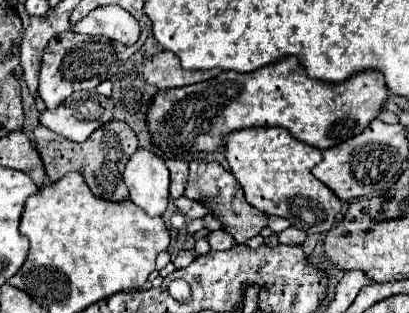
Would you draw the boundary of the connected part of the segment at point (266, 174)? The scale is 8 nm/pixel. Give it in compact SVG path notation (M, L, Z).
M251 127L227 137L225 157L231 173L241 183L249 205L265 215L279 215L295 227L311 231L329 231L341 215L341 199L333 197L327 185L311 175L311 169L323 159L317 147L297 141L281 127Z

